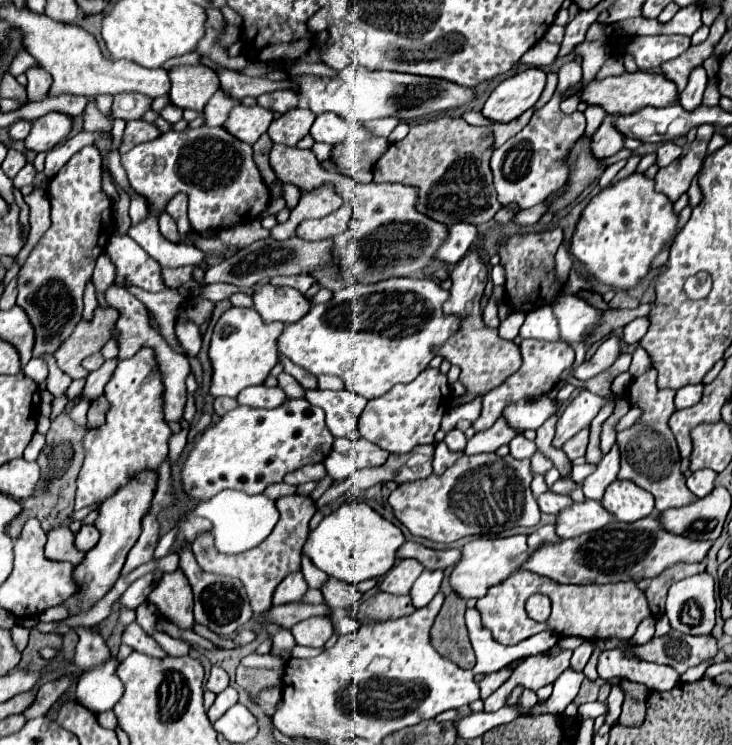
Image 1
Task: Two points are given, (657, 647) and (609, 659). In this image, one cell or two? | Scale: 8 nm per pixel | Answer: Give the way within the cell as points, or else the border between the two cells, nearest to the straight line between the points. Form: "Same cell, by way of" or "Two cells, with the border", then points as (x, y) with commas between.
Two cells, with the border (639, 645), (634, 651), (635, 657), (672, 667), (681, 675)

